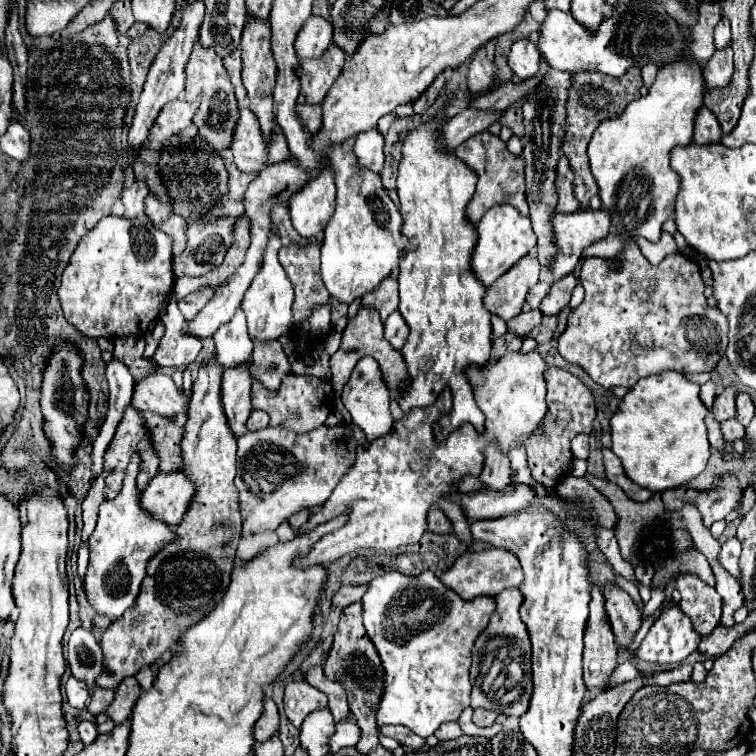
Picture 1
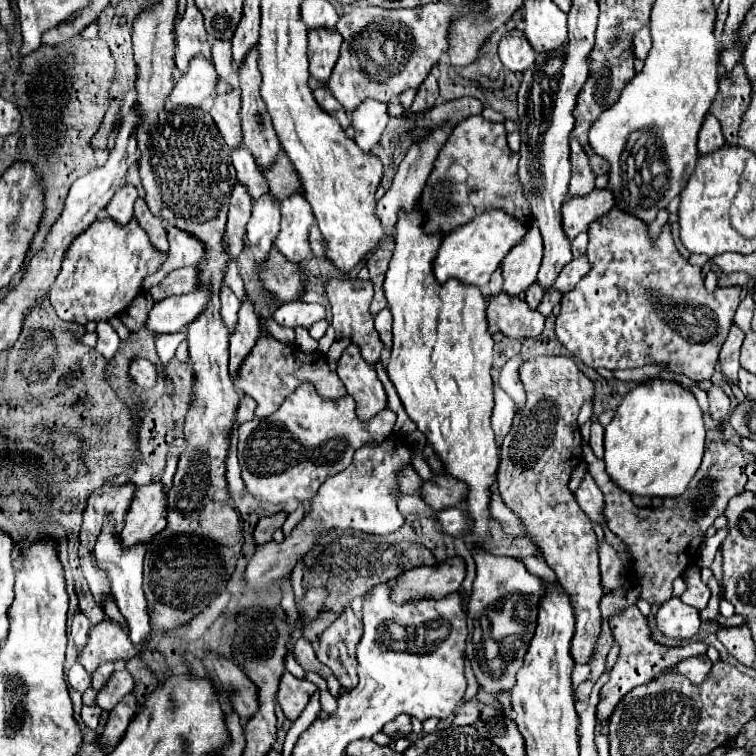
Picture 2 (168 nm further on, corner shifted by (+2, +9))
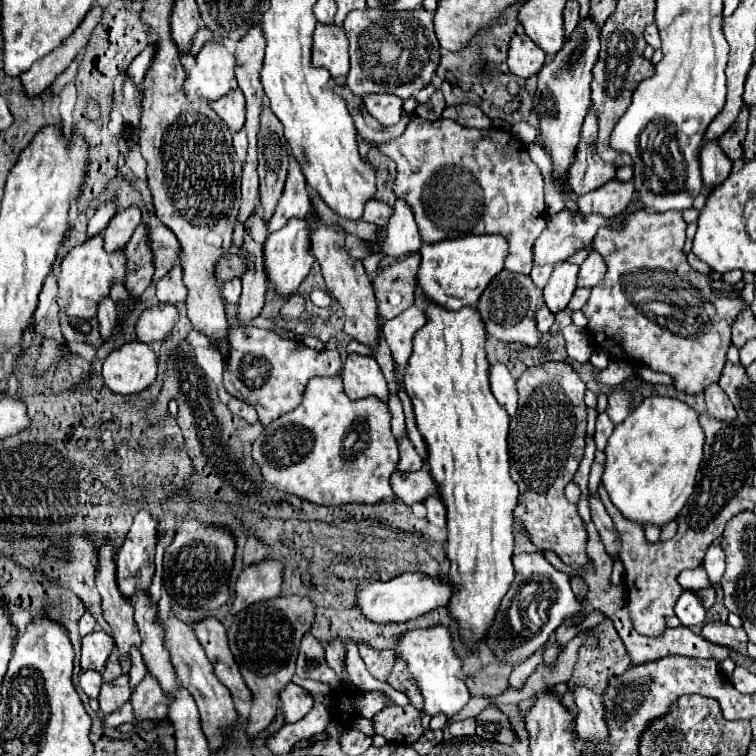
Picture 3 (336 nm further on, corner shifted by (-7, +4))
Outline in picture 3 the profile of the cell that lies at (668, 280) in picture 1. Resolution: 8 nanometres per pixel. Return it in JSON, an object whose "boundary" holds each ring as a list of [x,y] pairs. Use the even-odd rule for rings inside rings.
{"boundary":[[[635,210],[623,220],[621,228],[601,228],[591,248],[599,252],[607,264],[607,274],[591,290],[589,300],[581,308],[587,318],[585,330],[597,342],[599,332],[603,342],[597,344],[611,358],[625,360],[639,366],[649,366],[655,372],[665,372],[675,378],[675,388],[687,394],[703,392],[709,384],[717,384],[727,362],[727,350],[731,346],[731,326],[737,320],[739,312],[749,304],[741,298],[741,290],[731,290],[727,294],[717,294],[713,290],[713,278],[699,274],[687,262],[683,254],[687,224],[681,218],[681,212],[655,214],[649,210]]]}

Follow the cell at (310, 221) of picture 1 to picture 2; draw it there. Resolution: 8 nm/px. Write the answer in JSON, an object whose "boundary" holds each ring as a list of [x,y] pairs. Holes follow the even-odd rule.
{"boundary":[[[296,193],[282,201],[282,223],[280,235],[274,239],[274,247],[290,261],[300,263],[310,255],[308,233],[312,227],[312,209],[304,195]]]}

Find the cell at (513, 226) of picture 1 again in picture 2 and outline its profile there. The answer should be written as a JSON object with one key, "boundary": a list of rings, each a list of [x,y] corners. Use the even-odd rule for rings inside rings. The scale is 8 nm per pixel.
{"boundary":[[[486,211],[484,215],[478,215],[464,227],[458,227],[452,233],[446,233],[440,241],[438,253],[434,257],[434,277],[438,283],[446,283],[448,279],[458,279],[464,285],[474,285],[484,289],[490,281],[490,275],[496,271],[496,267],[502,263],[506,253],[520,243],[520,239],[526,233],[524,223],[516,223],[510,215],[504,215],[504,211]]]}

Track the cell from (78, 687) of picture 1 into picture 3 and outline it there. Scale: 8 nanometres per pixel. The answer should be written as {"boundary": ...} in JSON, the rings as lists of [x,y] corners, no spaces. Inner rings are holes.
{"boundary":[[[81,672],[79,676],[79,686],[83,688],[83,692],[89,696],[89,698],[97,698],[99,696],[99,690],[101,690],[101,684],[103,684],[103,678],[99,672]]]}

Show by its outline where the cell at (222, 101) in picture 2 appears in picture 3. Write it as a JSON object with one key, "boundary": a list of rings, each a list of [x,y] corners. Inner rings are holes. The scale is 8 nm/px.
{"boundary":[[[231,90],[225,94],[225,98],[219,98],[209,104],[229,126],[231,132],[239,132],[245,124],[245,98],[241,96],[241,90]]]}

